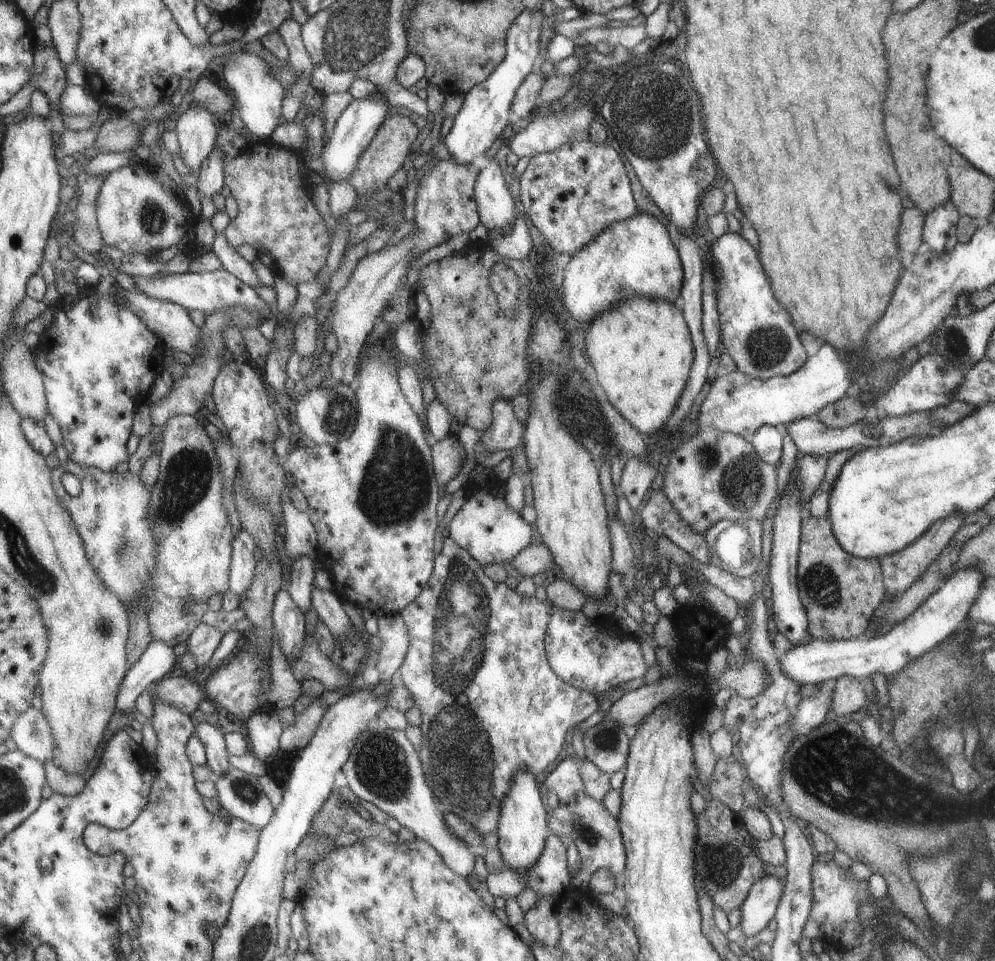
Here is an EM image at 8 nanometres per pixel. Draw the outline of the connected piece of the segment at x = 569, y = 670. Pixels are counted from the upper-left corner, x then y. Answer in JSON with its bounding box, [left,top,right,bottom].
[545,606,647,695]

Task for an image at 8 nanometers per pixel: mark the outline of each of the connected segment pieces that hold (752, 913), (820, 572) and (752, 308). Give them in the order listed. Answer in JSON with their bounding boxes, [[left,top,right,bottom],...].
[[738,875,783,937],[796,513,885,641],[711,233,807,379]]

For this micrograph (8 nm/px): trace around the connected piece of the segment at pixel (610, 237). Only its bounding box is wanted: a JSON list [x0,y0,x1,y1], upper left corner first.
[556,212,681,328]

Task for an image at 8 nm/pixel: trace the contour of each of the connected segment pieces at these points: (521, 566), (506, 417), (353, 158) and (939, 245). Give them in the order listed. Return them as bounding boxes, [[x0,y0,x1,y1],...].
[[510,544,556,577],[479,398,524,451],[319,88,388,181],[922,199,959,256]]

